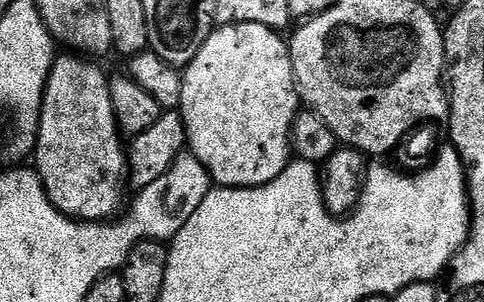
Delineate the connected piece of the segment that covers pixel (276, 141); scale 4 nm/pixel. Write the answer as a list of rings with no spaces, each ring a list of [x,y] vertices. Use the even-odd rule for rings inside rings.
[[[234,24],[213,29],[198,56],[183,67],[179,111],[184,117],[186,146],[217,187],[254,188],[277,178],[293,157],[292,125],[301,109],[288,43],[277,31],[262,24]]]

